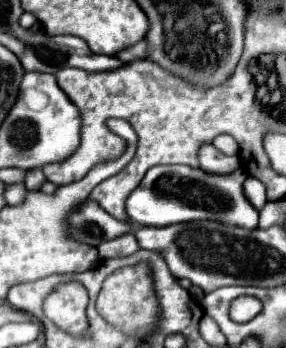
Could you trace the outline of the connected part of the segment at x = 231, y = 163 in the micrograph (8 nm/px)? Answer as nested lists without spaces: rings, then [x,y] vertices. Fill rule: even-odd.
[[[206,144],[198,152],[200,168],[208,170],[208,174],[232,174],[232,170],[240,168],[238,156],[224,156],[212,144]]]

